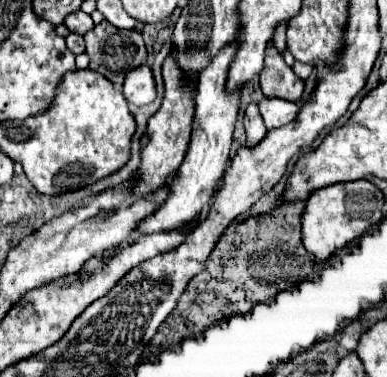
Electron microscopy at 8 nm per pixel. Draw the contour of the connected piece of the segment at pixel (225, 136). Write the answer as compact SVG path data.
M237 42L227 44L213 60L211 64L203 70L203 74L197 80L195 88L195 118L193 118L193 132L191 132L191 142L187 148L187 154L167 184L169 196L167 200L149 216L139 220L135 230L131 232L131 238L127 244L135 244L141 236L149 234L163 234L163 232L173 232L181 230L187 224L191 224L209 204L213 194L219 188L219 182L225 174L225 168L229 164L229 150L231 150L231 134L235 128L237 120L237 110L239 110L239 94L227 94L225 92L225 80L227 80L227 70L229 64L235 56Z

